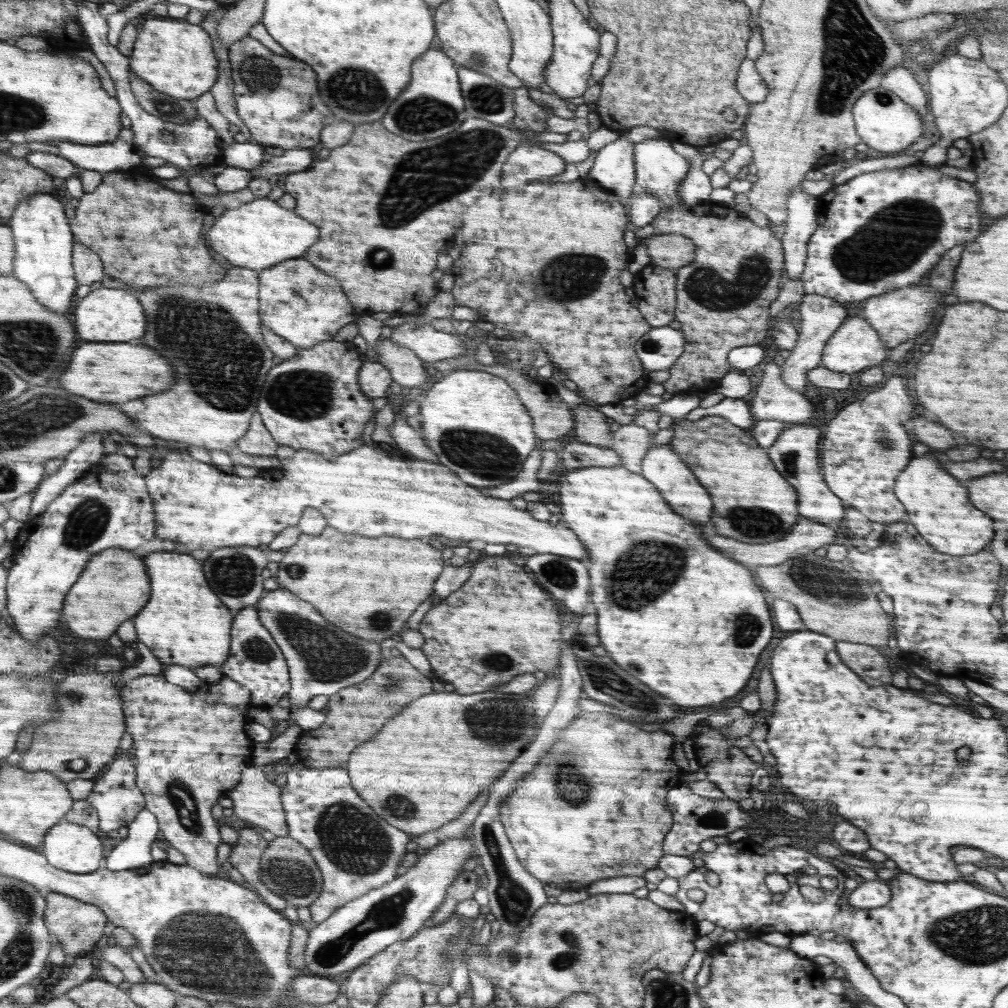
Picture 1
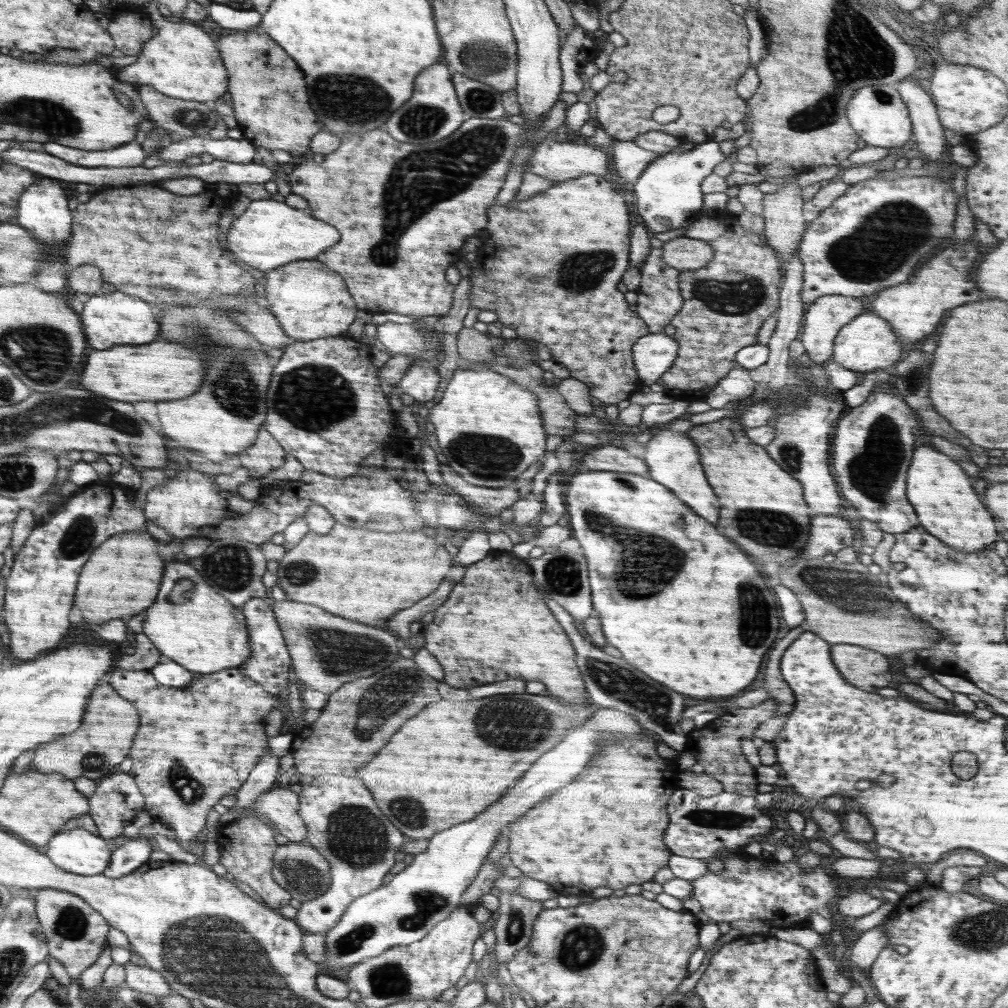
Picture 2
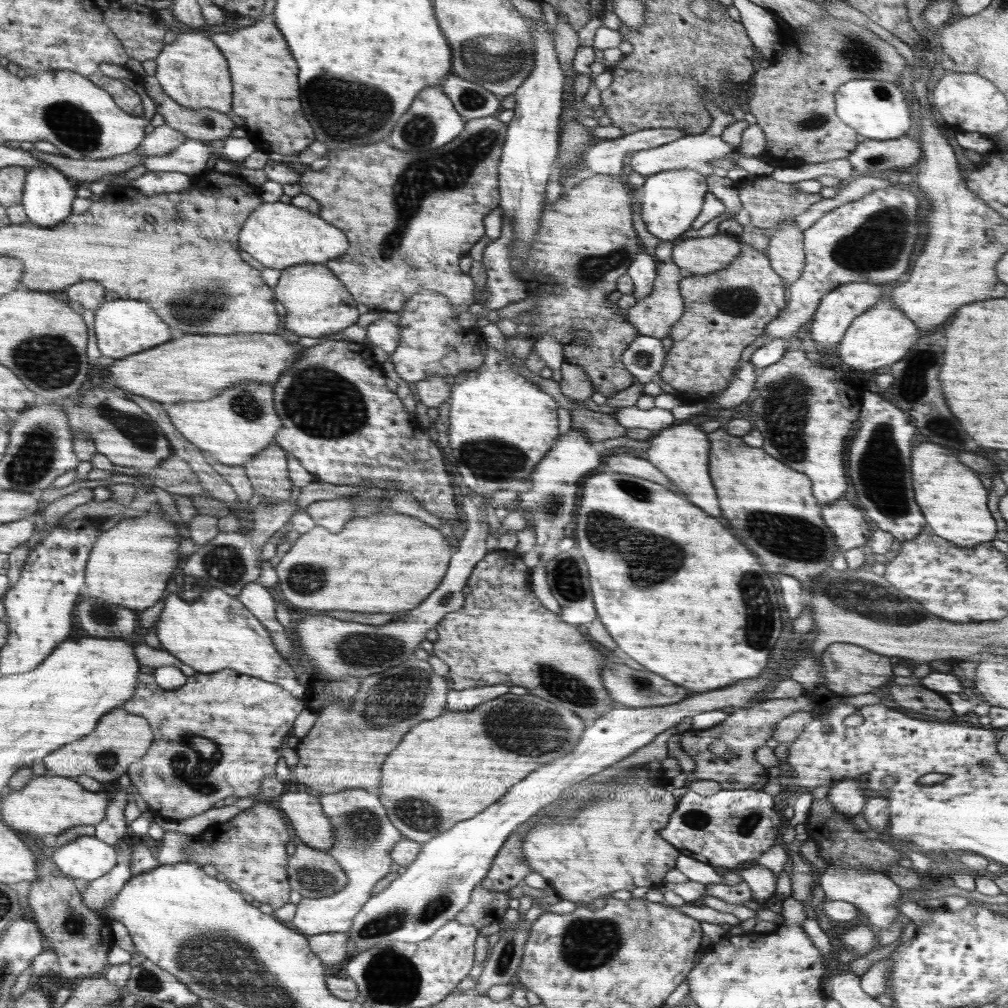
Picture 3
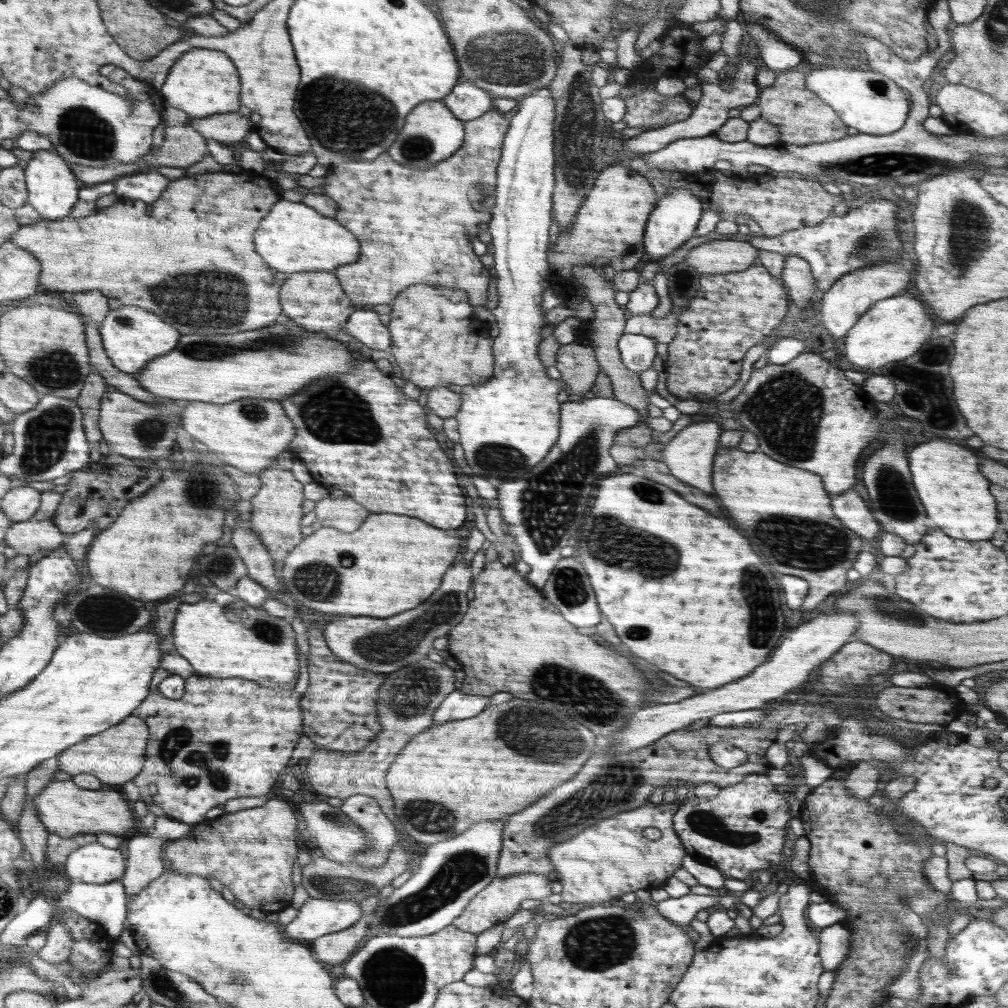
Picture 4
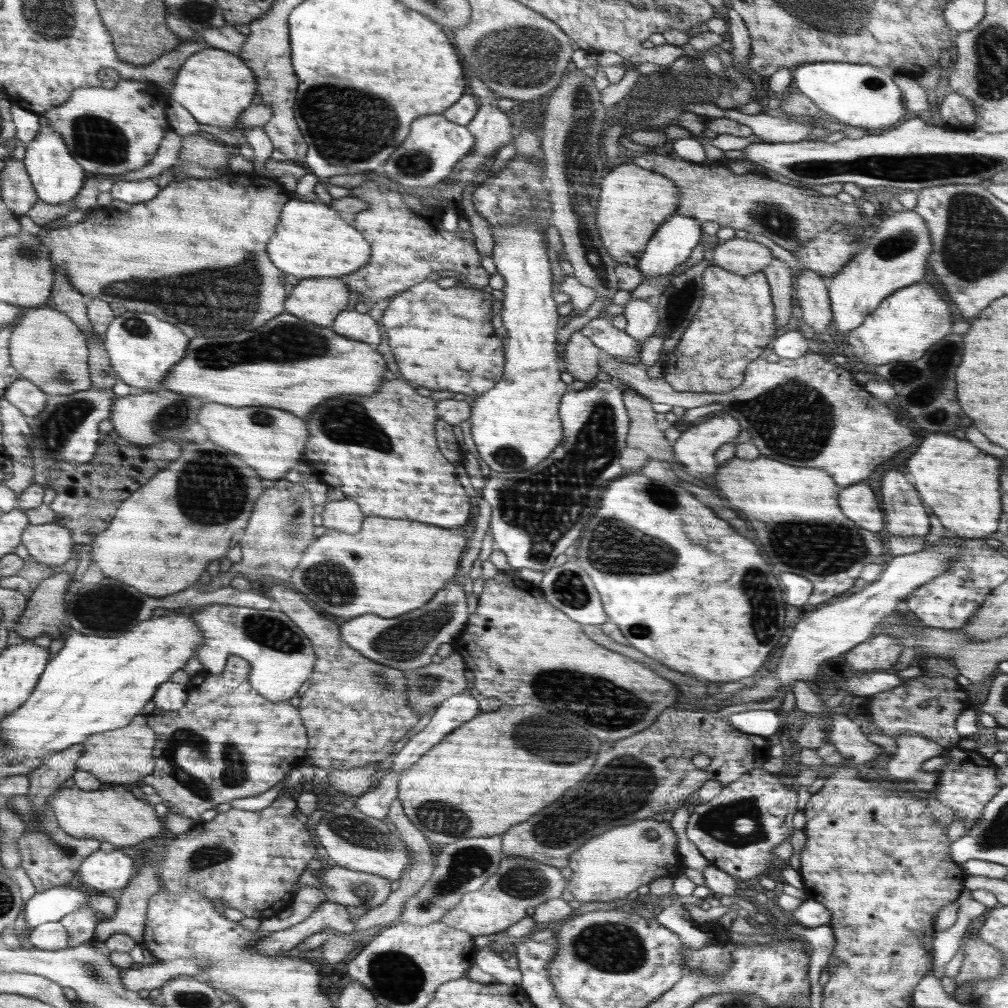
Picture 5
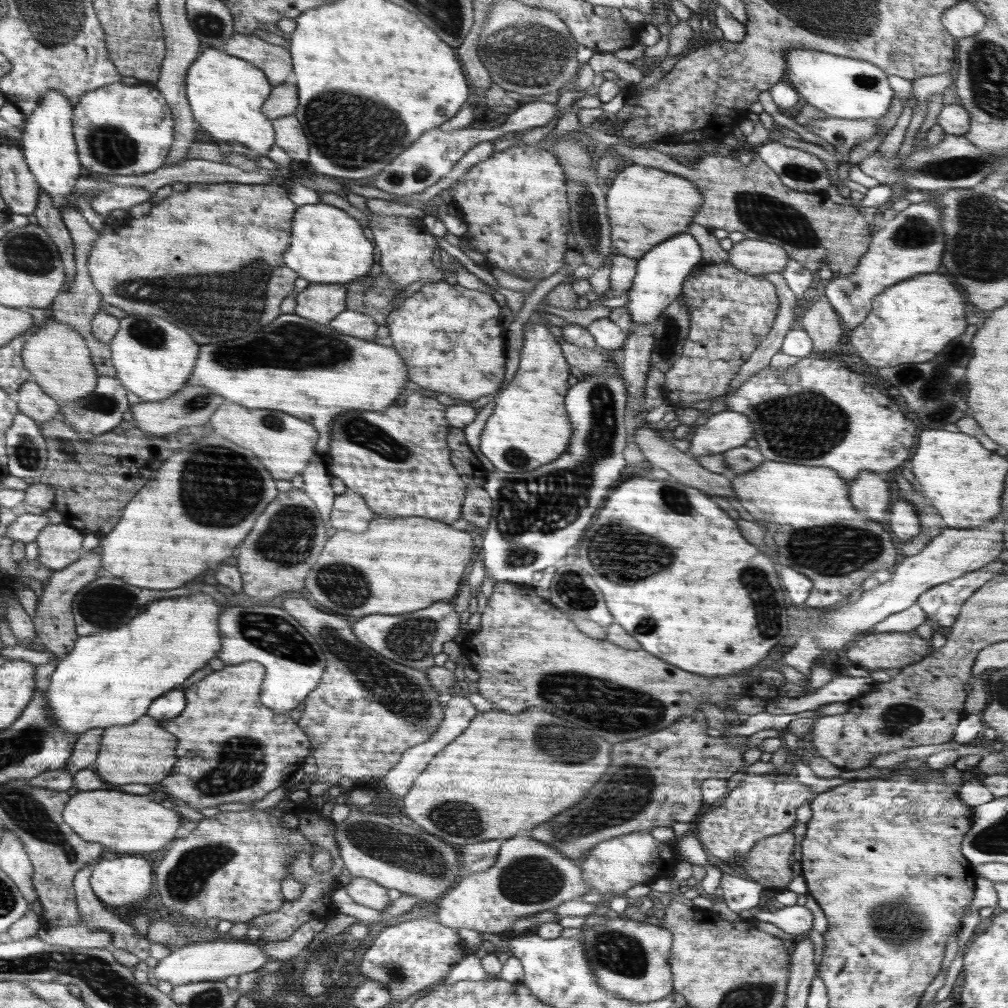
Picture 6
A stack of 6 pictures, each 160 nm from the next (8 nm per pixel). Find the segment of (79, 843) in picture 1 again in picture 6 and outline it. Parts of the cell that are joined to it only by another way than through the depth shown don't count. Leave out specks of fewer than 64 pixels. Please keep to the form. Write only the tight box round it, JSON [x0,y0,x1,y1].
[90,856,152,909]

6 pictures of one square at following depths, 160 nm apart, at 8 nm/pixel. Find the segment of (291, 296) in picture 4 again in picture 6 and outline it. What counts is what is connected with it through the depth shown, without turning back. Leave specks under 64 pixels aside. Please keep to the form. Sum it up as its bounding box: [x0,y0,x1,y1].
[294,283,347,324]

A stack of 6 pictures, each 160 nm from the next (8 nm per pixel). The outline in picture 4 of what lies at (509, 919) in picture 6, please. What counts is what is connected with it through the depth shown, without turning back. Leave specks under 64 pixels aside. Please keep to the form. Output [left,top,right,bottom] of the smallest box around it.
[453,874,551,935]

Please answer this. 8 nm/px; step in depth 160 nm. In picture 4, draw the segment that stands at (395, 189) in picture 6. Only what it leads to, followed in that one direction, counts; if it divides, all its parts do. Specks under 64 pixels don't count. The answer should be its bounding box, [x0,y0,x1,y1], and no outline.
[388,100,465,170]

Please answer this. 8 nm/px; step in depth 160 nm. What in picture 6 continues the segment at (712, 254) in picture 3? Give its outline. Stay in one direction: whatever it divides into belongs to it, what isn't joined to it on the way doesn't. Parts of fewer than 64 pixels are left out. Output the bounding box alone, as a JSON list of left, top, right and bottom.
[728,239,789,276]

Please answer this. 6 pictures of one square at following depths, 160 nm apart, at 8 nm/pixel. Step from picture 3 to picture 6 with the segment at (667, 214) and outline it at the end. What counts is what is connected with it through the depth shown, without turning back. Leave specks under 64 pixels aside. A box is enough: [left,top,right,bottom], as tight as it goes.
[625,234,703,326]

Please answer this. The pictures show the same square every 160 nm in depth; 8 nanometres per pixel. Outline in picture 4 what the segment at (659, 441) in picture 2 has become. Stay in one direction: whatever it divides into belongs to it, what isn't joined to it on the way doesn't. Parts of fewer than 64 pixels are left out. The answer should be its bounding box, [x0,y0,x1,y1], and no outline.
[662,422,723,494]

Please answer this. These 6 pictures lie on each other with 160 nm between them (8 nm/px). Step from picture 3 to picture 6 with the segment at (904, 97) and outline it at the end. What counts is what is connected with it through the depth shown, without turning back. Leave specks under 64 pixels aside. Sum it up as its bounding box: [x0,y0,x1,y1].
[784,47,895,119]

